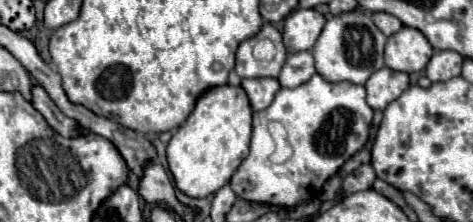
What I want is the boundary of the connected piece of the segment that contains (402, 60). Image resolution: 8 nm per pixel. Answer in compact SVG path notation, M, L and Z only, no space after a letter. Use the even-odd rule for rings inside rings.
M402 26L386 42L386 66L396 72L422 72L432 58L434 48L426 36L416 30Z

